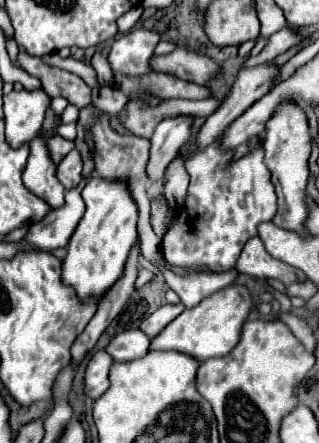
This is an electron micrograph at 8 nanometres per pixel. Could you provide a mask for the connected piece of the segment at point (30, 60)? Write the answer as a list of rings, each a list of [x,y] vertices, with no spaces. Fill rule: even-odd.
[[[19,53],[17,65],[23,67],[29,75],[41,79],[41,85],[49,97],[61,95],[77,107],[85,107],[91,103],[91,89],[79,75],[53,67],[45,63],[43,57],[33,57],[29,53]]]

